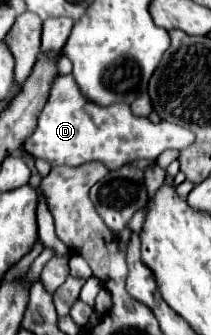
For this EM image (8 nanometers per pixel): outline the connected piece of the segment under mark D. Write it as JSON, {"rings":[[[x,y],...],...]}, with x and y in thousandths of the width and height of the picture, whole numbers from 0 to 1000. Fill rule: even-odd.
{"rings":[[[265,227],[227,299],[190,328],[171,388],[114,418],[114,448],[142,466],[218,478],[237,496],[379,496],[464,478],[512,496],[512,507],[559,507],[559,496],[645,478],[739,478],[796,442],[863,448],[919,424],[919,400],[872,376],[815,364],[720,370],[701,352],[626,340],[616,316],[445,316],[427,299],[389,293],[351,233]]]}

